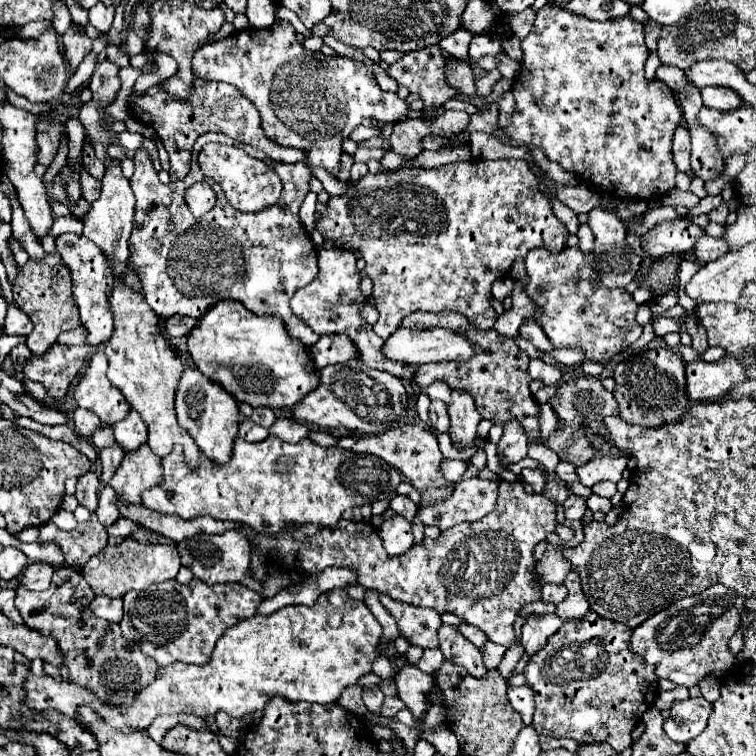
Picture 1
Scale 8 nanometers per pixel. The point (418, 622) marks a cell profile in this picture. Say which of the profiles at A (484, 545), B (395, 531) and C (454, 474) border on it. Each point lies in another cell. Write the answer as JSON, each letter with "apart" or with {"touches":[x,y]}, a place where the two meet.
{"A":{"touches":[411,604]},"B":"apart","C":"apart"}

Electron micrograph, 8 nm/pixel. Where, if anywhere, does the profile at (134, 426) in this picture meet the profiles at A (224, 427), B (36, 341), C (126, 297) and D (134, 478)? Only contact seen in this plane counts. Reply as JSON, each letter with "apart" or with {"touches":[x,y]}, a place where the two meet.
{"A":"apart","B":"apart","C":{"touches":[142,422]},"D":{"touches":[136,449]}}

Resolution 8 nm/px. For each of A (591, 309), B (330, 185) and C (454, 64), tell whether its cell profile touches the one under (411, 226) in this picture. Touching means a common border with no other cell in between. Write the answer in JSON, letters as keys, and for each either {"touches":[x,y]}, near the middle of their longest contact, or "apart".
{"A":{"touches":[546,250]},"B":{"touches":[343,194]},"C":"apart"}

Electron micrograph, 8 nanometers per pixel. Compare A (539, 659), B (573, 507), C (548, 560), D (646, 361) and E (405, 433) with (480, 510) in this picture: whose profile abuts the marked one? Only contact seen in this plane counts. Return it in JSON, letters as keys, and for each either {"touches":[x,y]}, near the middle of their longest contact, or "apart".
{"A":"apart","B":"apart","C":"apart","D":"apart","E":{"touches":[439,499]}}

